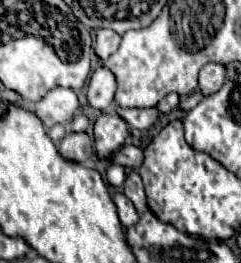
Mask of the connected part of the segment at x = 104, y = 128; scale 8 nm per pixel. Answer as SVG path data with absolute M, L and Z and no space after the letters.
M102 112L102 116L94 122L96 152L102 158L112 156L112 150L120 150L126 138L128 138L128 124L118 114Z

